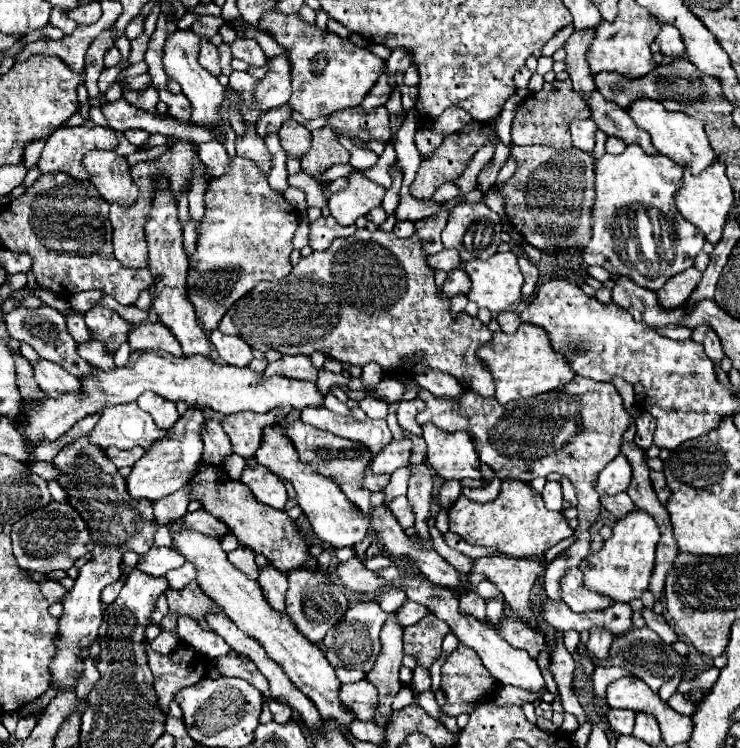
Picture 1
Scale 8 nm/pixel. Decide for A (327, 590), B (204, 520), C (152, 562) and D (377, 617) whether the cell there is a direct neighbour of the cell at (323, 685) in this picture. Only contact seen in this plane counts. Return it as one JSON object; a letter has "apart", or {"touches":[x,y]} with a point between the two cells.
{"A":{"touches":[299,629]},"B":{"touches":[195,531]},"C":{"touches":[180,553]},"D":{"touches":[329,662]}}

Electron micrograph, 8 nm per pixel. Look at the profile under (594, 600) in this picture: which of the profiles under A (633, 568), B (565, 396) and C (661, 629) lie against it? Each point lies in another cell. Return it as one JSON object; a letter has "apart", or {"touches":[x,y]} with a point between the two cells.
{"A":{"touches":[593,590]},"B":{"touches":[563,575]},"C":"apart"}

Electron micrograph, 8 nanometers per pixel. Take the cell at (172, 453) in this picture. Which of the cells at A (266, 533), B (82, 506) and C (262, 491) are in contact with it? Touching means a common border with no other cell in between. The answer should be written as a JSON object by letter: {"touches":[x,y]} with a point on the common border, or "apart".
{"A":{"touches":[195,472]},"B":{"touches":[135,496]},"C":"apart"}

